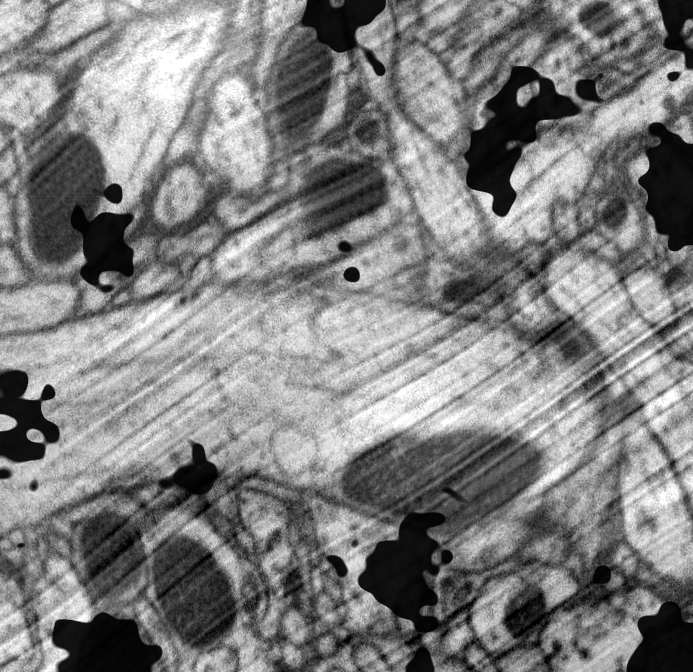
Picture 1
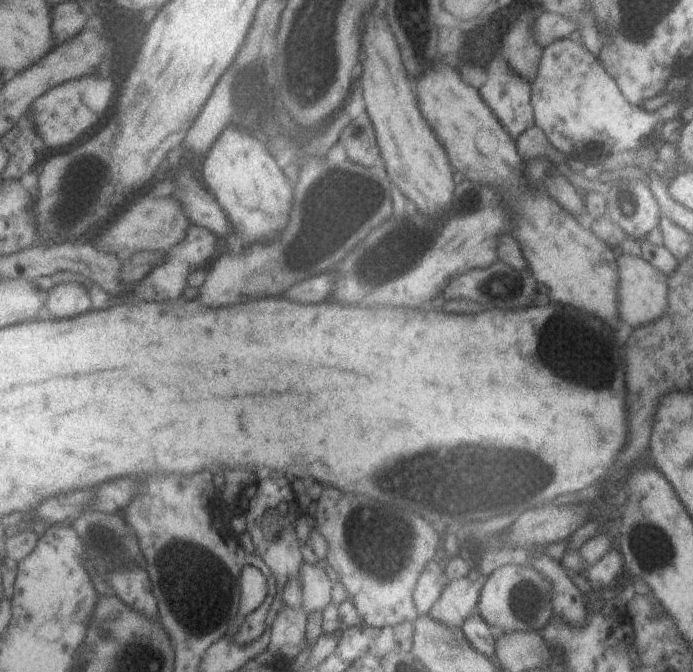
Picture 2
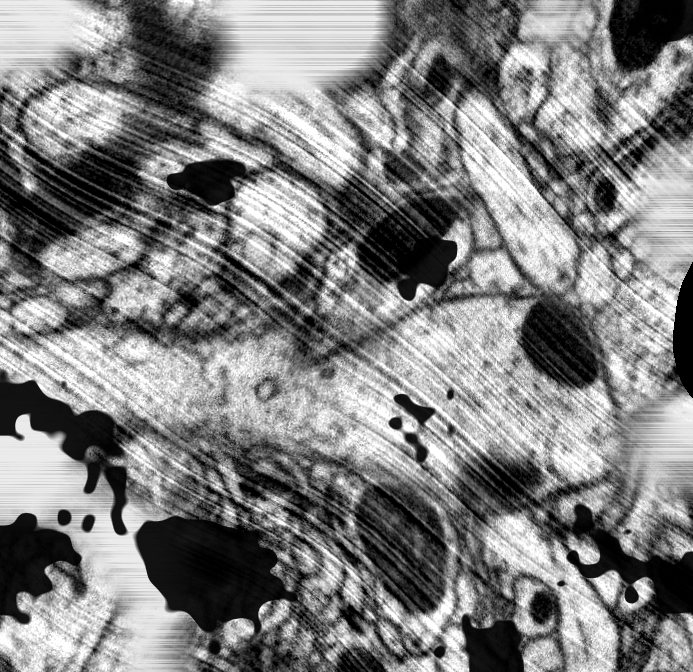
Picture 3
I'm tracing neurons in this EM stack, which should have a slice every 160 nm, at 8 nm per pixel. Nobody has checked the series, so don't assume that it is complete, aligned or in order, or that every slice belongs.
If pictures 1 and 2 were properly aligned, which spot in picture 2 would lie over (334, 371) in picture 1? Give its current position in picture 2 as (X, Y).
(336, 375)

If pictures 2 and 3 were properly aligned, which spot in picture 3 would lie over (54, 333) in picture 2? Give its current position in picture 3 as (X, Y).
(48, 337)

